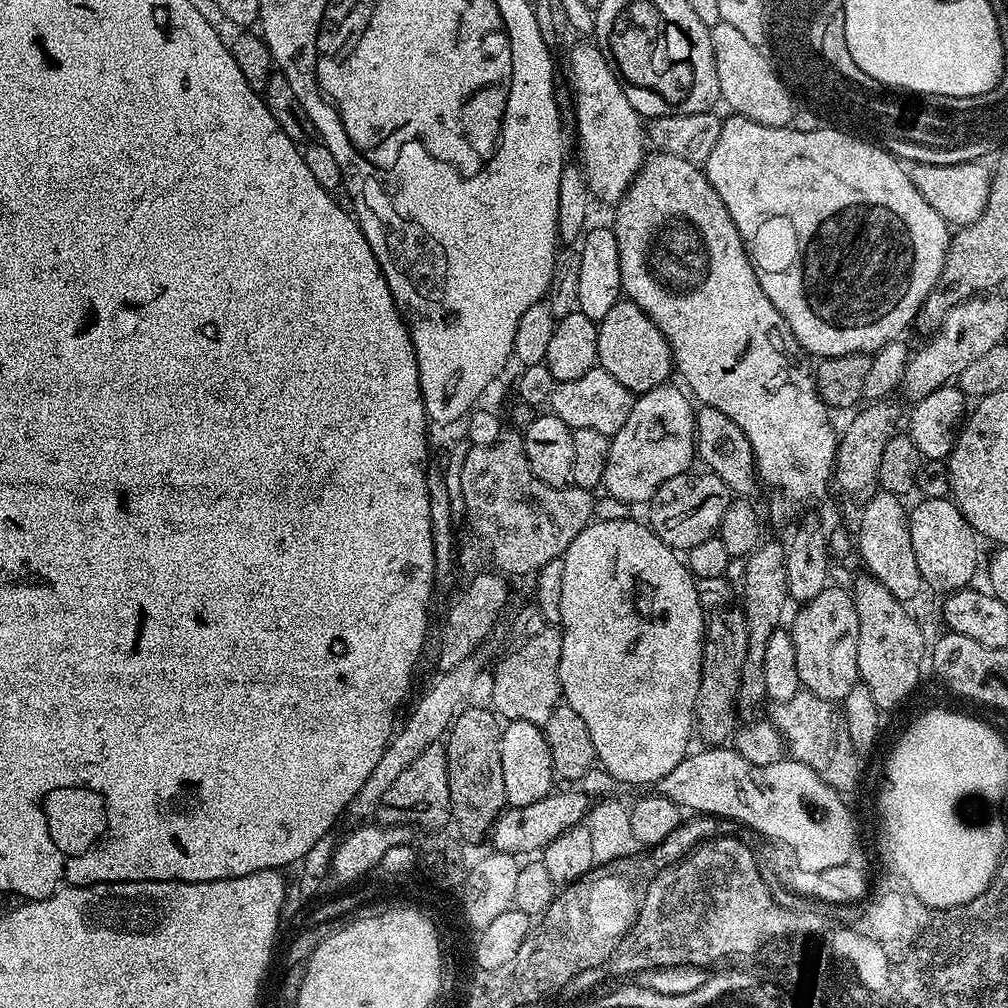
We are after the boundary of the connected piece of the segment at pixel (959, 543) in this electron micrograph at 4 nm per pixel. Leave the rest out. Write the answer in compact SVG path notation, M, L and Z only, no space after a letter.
M932 496L922 501L916 509L908 512L908 523L910 542L914 546L914 562L918 562L921 581L927 587L929 584L940 594L951 594L973 583L976 567L982 564L982 556L980 560L980 552L976 549L978 537L951 499Z

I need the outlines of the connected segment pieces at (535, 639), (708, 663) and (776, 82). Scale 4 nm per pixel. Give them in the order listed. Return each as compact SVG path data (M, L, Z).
M545 630L529 635L528 640L521 648L516 648L496 668L496 677L492 680L492 704L497 717L505 721L521 720L531 724L543 725L554 714L554 710L561 703L560 690L560 655L562 654L562 642L560 633L556 630Z
M728 606L715 611L705 625L702 678L699 680L694 722L697 735L706 744L720 744L723 738L729 739L738 724L736 702L742 666L745 665L749 650L749 631L746 630L743 609L734 607Z
M718 23L710 29L712 49L716 55L718 86L721 101L732 107L731 111L747 120L758 122L762 126L786 128L792 123L793 93L780 79L771 59L754 42L750 42L734 26Z

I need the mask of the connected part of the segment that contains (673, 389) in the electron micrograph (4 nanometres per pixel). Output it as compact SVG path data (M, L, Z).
M670 382L641 393L633 401L622 429L609 441L602 486L611 499L627 505L649 503L662 482L693 467L696 417L695 407L689 401L689 395Z

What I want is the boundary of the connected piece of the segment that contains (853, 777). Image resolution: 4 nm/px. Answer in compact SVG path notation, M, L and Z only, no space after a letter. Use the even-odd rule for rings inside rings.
M801 690L798 694L794 694L794 698L779 704L775 710L777 712L774 725L780 732L780 737L784 739L787 755L791 759L810 766L810 770L814 770L814 774L823 777L831 788L841 794L849 794L848 792L854 791L859 786L861 757L854 750L854 742L850 742L850 730L846 730L846 722L841 709L833 701L823 700L813 692Z

